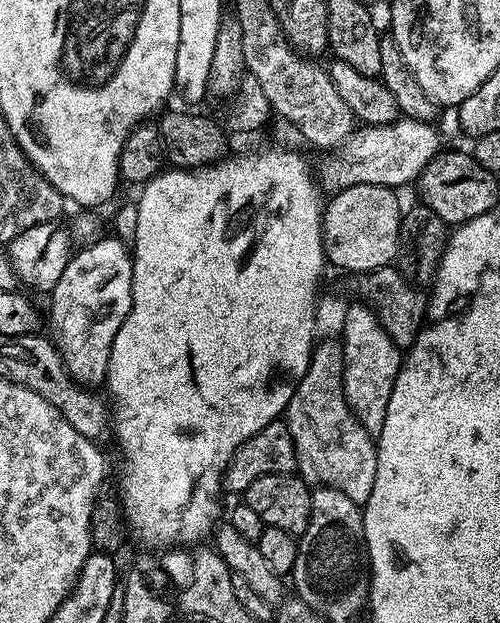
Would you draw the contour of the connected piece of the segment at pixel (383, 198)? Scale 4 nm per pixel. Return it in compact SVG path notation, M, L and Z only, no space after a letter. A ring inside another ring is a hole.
M351 184L340 188L336 196L326 201L323 210L323 255L326 263L343 272L367 272L374 274L377 269L388 267L399 254L399 227L403 212L394 191L380 184Z

